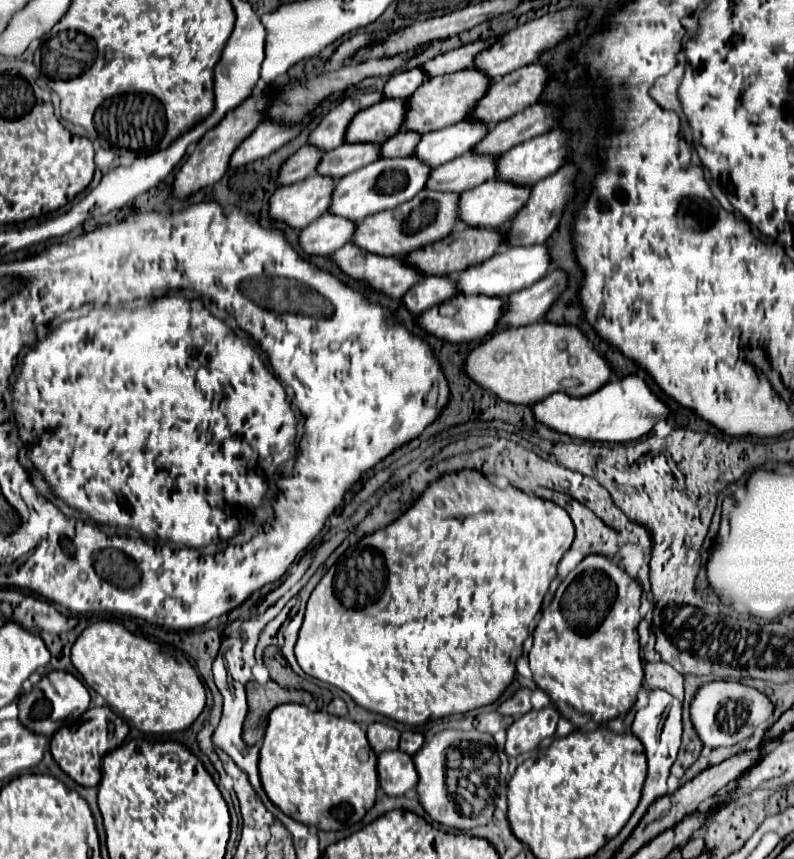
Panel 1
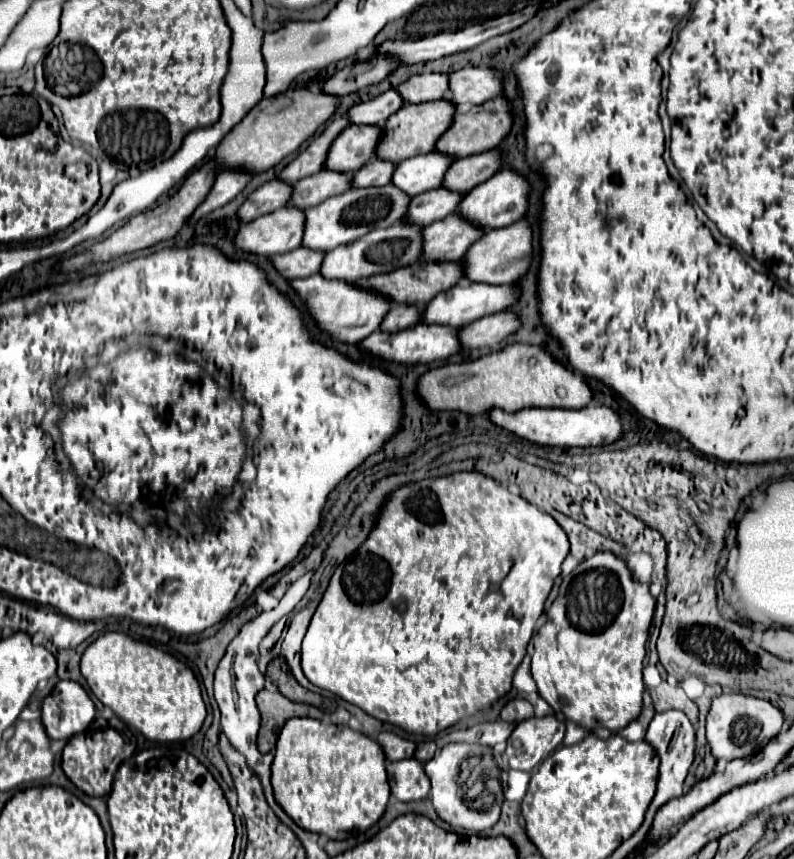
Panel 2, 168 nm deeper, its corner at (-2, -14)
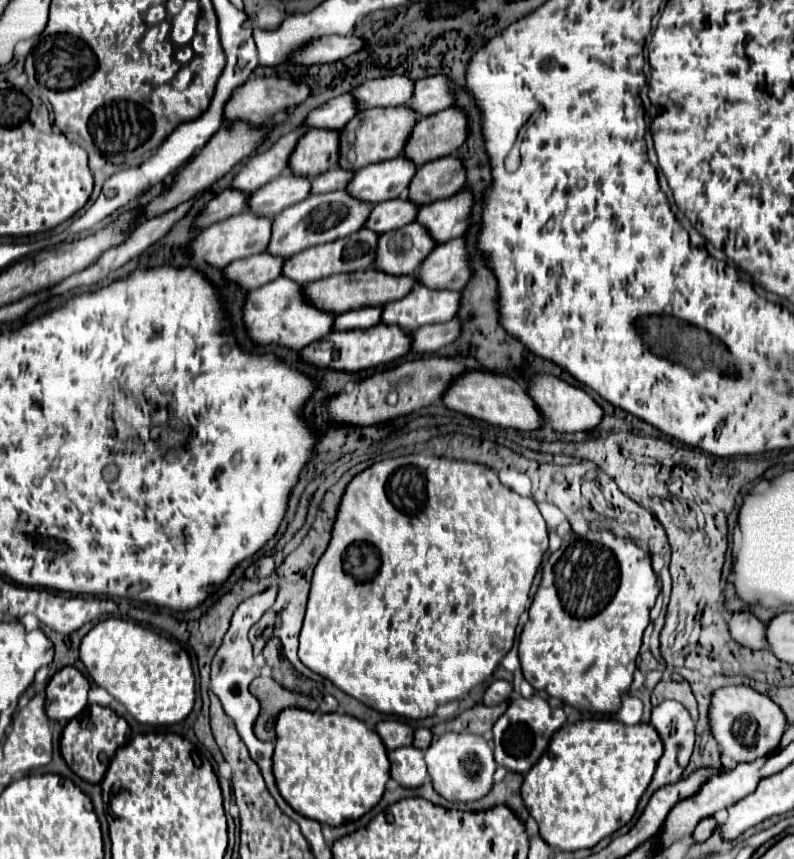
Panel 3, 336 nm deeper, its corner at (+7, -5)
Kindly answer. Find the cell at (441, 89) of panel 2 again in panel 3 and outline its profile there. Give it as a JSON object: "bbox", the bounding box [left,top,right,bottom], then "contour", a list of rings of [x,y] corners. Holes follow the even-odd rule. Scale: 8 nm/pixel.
{"bbox":[352,75,414,111],"contour":[[[402,75],[382,77],[374,81],[366,81],[352,91],[358,111],[366,111],[372,107],[406,107],[410,105],[414,81]]]}

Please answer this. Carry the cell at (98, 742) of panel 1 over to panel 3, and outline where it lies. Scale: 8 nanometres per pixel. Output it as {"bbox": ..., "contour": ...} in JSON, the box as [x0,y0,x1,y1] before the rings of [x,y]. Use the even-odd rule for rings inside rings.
{"bbox":[60,705,130,783],"contour":[[[90,705],[88,715],[80,719],[72,719],[62,733],[60,749],[62,757],[66,759],[68,767],[82,777],[88,783],[100,783],[116,749],[126,745],[130,741],[130,727],[126,719],[118,717],[110,707],[100,707],[100,705]],[[92,723],[92,725],[90,725]]]}

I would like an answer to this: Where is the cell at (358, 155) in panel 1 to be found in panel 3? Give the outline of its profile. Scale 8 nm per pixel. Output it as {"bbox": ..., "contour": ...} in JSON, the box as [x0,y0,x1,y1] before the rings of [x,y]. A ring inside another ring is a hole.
{"bbox":[248,171,310,219],"contour":[[[286,171],[278,175],[274,181],[266,183],[262,189],[254,191],[248,197],[248,209],[254,215],[272,219],[286,207],[306,199],[308,195],[310,195],[310,181],[306,177],[298,177]]]}

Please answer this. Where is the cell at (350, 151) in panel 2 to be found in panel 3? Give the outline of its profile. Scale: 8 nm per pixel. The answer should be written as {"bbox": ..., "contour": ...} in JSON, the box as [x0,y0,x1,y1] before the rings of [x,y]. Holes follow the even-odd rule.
{"bbox":[290,129,338,177],"contour":[[[312,129],[298,139],[290,153],[290,171],[298,177],[316,177],[338,163],[338,133]]]}

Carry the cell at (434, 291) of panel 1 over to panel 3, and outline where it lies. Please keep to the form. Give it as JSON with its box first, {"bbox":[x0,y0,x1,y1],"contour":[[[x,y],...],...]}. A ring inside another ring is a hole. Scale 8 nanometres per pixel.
{"bbox":[332,307,382,331],"contour":[[[360,307],[354,311],[346,311],[338,317],[334,317],[332,331],[348,331],[348,329],[366,329],[378,325],[382,309],[380,307]]]}

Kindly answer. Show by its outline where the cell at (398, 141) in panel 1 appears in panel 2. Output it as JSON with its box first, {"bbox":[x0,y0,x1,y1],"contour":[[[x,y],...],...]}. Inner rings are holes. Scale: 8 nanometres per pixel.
{"bbox":[355,158,397,186],"contour":[[[375,158],[355,172],[355,186],[385,186],[387,182],[391,182],[391,174],[395,172],[395,168],[397,164]]]}

